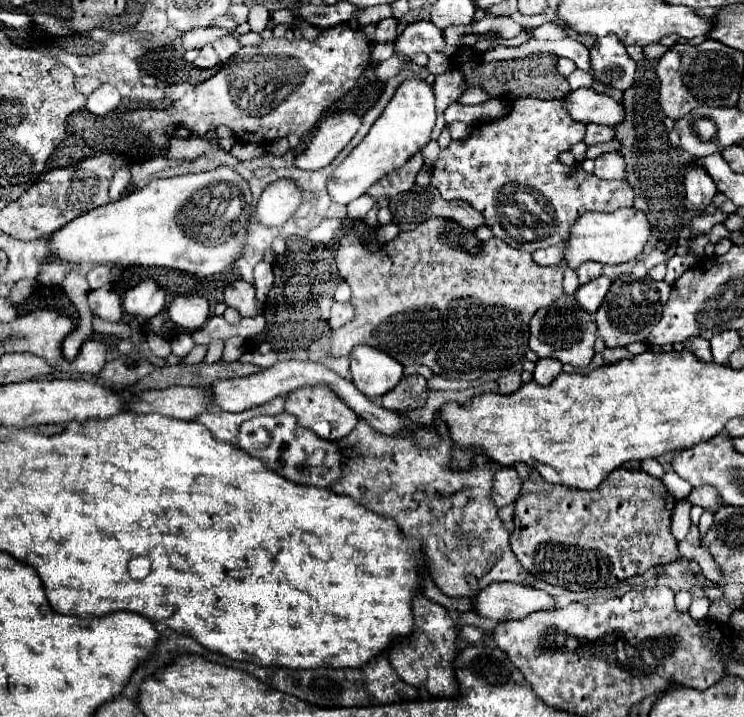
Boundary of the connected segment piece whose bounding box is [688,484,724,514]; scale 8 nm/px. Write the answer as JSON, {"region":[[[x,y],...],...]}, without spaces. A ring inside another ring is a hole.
{"region":[[[708,484],[694,488],[692,494],[688,496],[688,500],[692,504],[700,504],[704,510],[709,510],[714,514],[716,514],[720,506],[724,506],[722,500],[720,500],[720,492],[714,486],[708,486]]]}

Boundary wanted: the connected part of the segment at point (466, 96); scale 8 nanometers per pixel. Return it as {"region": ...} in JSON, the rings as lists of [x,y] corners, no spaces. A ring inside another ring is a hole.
{"region":[[[466,90],[458,102],[462,104],[482,104],[486,102],[488,98],[484,98],[484,90]]]}

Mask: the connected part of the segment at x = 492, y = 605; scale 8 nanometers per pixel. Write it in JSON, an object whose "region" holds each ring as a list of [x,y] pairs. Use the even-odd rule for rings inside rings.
{"region":[[[492,582],[474,598],[472,612],[490,620],[520,620],[536,610],[554,608],[552,596],[542,590],[512,582]]]}

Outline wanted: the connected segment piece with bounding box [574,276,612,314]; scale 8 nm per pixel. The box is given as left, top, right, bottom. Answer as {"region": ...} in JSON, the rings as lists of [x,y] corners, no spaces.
{"region":[[[598,276],[596,280],[592,280],[592,282],[584,284],[584,286],[580,286],[580,288],[576,290],[576,294],[574,294],[578,306],[584,308],[586,312],[594,314],[594,312],[598,310],[598,306],[602,304],[602,300],[604,300],[604,296],[606,296],[610,284],[612,284],[612,280],[610,280],[608,276]]]}

